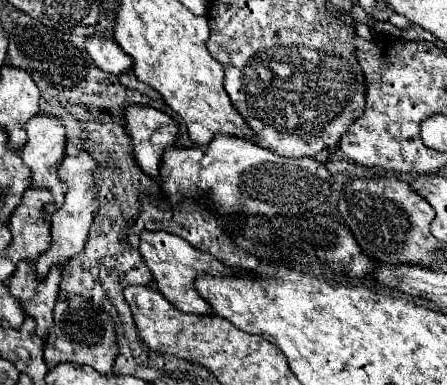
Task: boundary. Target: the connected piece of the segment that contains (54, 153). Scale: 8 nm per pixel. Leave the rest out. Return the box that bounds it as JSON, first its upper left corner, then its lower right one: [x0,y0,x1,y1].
[22,114,66,216]

